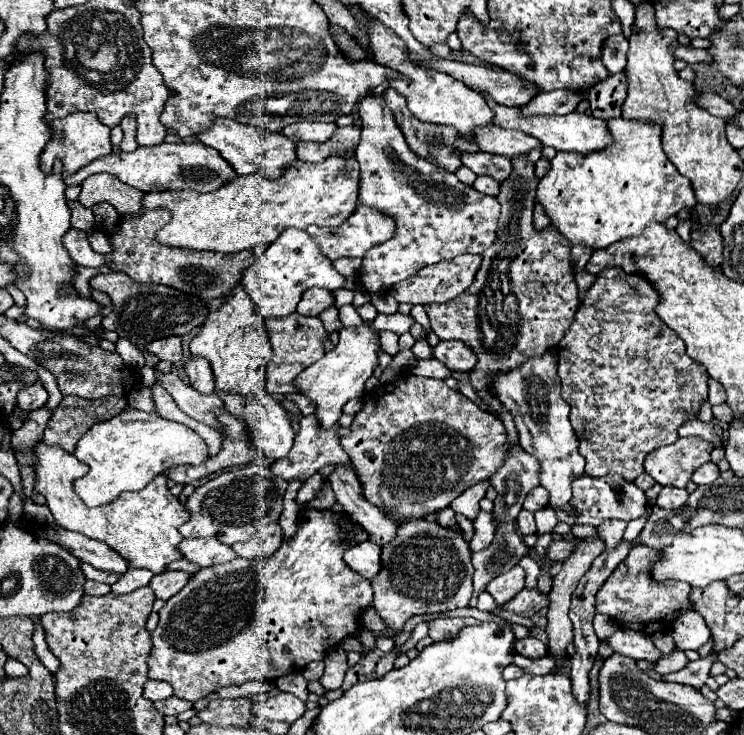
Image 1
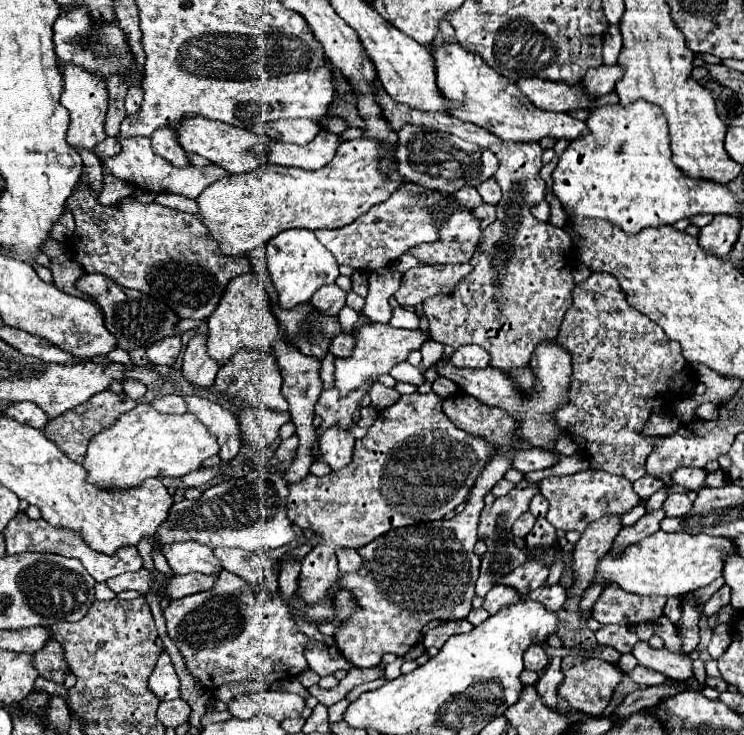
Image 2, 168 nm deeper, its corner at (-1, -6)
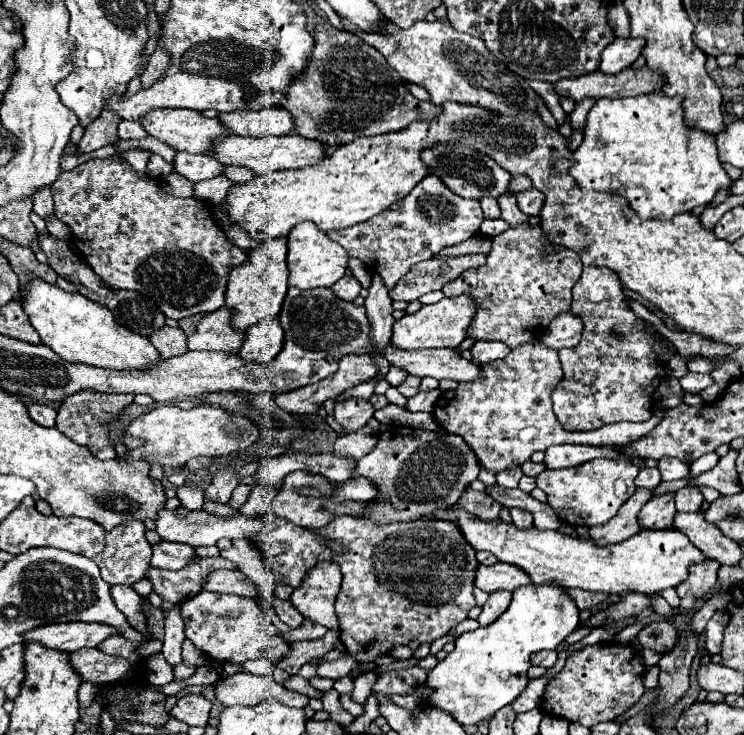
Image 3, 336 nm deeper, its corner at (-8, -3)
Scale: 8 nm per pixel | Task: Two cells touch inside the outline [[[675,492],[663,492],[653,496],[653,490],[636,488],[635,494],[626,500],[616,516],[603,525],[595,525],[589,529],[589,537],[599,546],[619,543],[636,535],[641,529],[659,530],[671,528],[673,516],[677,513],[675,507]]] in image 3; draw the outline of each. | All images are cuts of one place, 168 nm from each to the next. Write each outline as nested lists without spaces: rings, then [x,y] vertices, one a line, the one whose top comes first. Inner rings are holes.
[[[636,488],[635,494],[626,500],[616,516],[603,525],[595,525],[589,529],[589,537],[599,546],[619,543],[636,535],[641,530],[639,514],[653,497],[653,490]]]
[[[663,492],[651,497],[639,514],[641,529],[671,528],[673,516],[677,513],[674,497],[675,492]]]

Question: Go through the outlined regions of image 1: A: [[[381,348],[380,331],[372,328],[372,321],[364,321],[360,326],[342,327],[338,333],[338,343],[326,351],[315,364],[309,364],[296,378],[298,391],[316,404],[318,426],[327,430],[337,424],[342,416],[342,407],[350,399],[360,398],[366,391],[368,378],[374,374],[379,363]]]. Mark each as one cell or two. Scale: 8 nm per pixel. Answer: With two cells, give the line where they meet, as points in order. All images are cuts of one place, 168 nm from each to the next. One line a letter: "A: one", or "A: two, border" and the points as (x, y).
A: one

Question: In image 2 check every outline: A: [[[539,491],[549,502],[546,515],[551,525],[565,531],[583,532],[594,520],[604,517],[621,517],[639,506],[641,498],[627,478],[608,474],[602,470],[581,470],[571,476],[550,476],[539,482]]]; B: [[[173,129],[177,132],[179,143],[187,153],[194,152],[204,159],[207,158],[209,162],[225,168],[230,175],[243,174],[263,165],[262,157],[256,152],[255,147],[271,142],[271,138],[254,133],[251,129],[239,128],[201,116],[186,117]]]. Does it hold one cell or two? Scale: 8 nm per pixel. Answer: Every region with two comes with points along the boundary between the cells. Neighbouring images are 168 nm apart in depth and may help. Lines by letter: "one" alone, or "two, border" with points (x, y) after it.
A: one
B: one

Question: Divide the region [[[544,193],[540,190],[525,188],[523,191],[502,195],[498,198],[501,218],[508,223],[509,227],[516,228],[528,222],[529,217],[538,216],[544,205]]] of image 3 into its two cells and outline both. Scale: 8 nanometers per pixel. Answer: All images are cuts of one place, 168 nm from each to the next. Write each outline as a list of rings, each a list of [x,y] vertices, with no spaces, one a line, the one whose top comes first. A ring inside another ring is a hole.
[[[525,188],[523,191],[515,192],[517,207],[529,217],[538,216],[542,205],[544,205],[544,193],[540,190],[532,188]]]
[[[514,193],[502,195],[497,201],[500,204],[501,218],[505,223],[508,223],[509,227],[516,228],[528,222],[528,216],[517,207]]]

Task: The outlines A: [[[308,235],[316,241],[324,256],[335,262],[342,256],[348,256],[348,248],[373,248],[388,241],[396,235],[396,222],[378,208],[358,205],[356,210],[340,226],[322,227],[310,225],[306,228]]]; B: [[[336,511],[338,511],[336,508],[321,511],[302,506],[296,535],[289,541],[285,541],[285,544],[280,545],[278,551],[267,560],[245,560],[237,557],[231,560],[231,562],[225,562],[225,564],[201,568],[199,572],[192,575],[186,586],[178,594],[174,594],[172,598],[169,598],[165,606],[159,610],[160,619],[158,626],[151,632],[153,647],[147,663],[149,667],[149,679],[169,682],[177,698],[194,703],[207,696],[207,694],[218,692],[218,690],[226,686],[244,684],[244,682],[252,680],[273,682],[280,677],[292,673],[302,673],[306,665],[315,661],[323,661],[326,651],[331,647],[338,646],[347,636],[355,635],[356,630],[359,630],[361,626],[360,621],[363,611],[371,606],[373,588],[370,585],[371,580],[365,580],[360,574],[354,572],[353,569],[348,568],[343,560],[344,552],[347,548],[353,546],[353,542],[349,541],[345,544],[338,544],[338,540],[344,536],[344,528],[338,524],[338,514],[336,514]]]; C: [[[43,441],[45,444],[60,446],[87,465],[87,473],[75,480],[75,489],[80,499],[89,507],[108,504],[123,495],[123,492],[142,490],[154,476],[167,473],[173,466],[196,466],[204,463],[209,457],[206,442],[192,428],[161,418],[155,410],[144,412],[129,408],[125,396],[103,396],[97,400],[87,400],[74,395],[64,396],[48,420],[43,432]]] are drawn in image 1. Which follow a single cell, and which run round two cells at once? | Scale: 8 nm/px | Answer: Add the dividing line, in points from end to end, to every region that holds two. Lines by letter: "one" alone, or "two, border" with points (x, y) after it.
A: one
B: one
C: two, border (127, 408), (106, 420), (94, 423), (76, 443), (74, 453)

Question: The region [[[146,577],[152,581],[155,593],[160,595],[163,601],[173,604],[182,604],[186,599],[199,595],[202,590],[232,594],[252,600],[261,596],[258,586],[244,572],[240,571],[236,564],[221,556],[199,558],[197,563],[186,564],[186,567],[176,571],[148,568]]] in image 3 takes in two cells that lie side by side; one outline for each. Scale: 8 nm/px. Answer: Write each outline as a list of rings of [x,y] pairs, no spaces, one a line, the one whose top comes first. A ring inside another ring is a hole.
[[[217,556],[199,558],[197,563],[186,564],[186,567],[176,571],[148,568],[146,577],[152,581],[153,590],[163,601],[182,604],[202,592],[213,571],[236,568],[232,561]]]
[[[238,568],[235,570],[213,571],[203,590],[237,595],[252,600],[261,596],[258,586]]]

